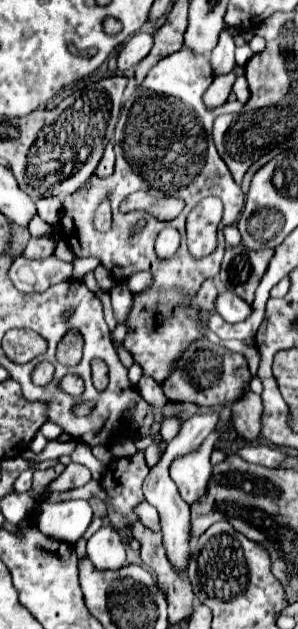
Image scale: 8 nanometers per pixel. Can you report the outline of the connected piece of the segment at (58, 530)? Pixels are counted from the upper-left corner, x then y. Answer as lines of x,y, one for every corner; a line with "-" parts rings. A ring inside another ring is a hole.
86,500
42,502
34,516
46,536
74,544
88,530
92,522
92,508

